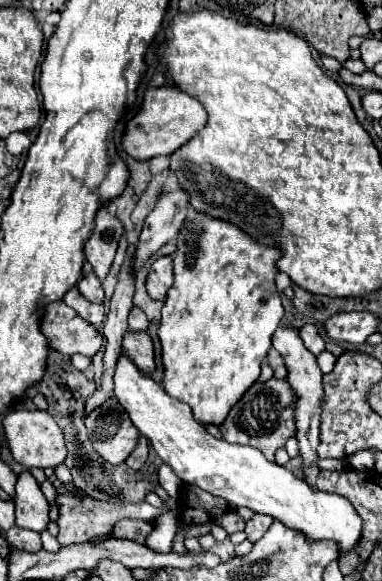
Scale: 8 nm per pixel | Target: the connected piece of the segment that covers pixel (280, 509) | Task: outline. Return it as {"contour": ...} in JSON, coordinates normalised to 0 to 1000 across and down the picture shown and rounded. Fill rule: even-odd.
{"contour":[[[327,611],[306,621],[301,683],[332,707],[348,731],[385,752],[411,783],[453,804],[474,828],[516,835],[531,845],[589,859],[610,873],[652,873],[668,883],[704,886],[746,907],[793,917],[804,931],[866,928],[882,935],[893,955],[935,941],[950,897],[908,855],[814,842],[793,821],[772,818],[751,804],[699,793],[668,769],[563,756],[505,721],[490,694],[442,683],[416,659],[374,645]]]}

